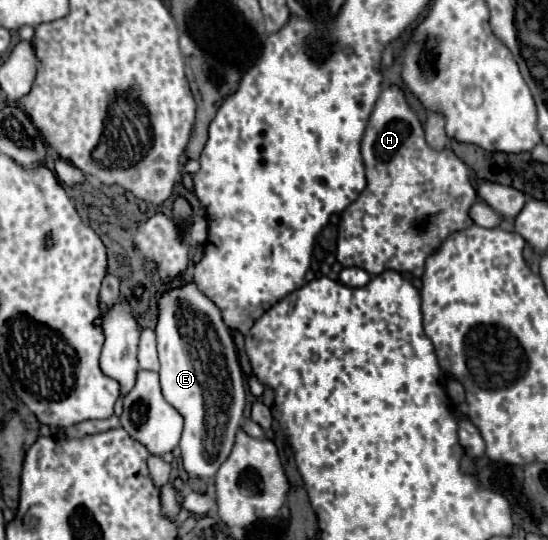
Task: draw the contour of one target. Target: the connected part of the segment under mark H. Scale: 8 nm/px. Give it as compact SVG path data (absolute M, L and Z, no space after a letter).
M389 86L381 92L361 142L361 156L365 162L367 186L359 198L343 210L339 222L337 240L337 260L343 266L357 266L377 276L385 270L413 272L413 276L423 274L425 258L453 232L469 228L473 222L469 218L469 206L475 202L477 194L469 182L467 166L453 154L451 148L435 152L427 146L423 128L415 112L405 102L399 86Z

